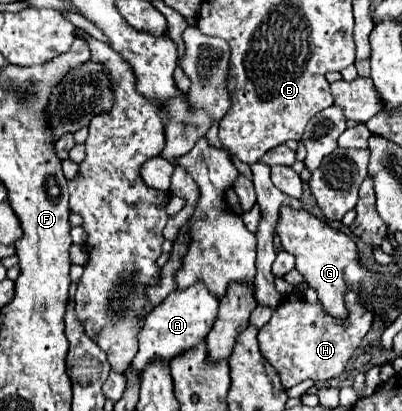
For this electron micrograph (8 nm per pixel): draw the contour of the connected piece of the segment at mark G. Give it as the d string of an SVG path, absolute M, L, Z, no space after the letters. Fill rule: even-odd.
M283 205L279 209L279 217L281 219L277 223L275 233L279 235L283 249L287 253L295 255L297 271L305 277L307 285L319 293L319 301L325 307L325 311L337 319L345 319L347 317L347 309L343 303L345 289L353 287L355 291L359 291L359 287L363 285L367 295L371 295L371 291L375 289L381 275L371 273L359 265L357 247L355 247L353 239L349 239L345 233L329 227L323 219L311 215L309 211L295 211L295 209Z

